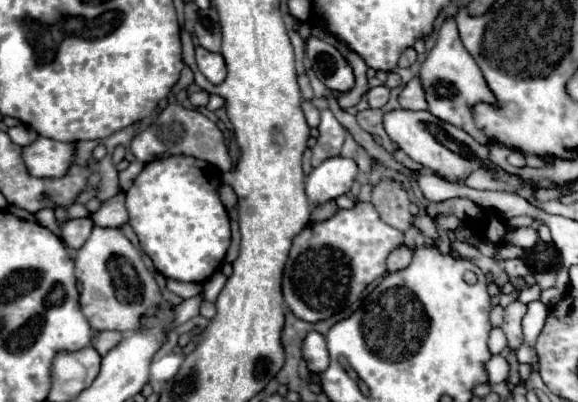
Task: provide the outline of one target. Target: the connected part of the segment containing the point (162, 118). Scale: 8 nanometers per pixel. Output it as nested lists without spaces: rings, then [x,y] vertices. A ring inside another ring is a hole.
[[[173,101],[143,133],[139,133],[131,141],[131,151],[137,157],[137,161],[141,161],[141,163],[151,163],[151,161],[173,157],[173,155],[189,155],[189,157],[207,161],[221,171],[231,169],[231,159],[229,159],[227,147],[223,143],[223,135],[217,129],[217,125],[213,121],[209,121],[203,113],[189,111]]]

